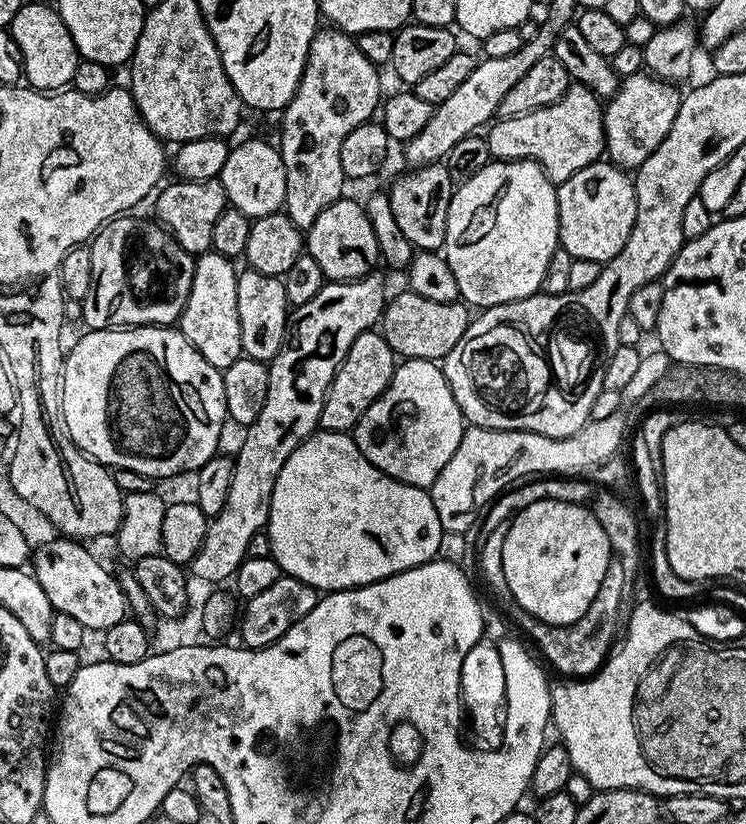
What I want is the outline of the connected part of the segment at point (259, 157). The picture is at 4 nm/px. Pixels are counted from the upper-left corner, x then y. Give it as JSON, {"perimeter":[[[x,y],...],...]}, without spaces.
{"perimeter":[[[244,140],[233,147],[226,158],[224,169],[218,177],[224,193],[228,195],[229,205],[250,218],[269,216],[284,207],[286,194],[286,173],[284,163],[275,143],[267,144],[264,140]]]}

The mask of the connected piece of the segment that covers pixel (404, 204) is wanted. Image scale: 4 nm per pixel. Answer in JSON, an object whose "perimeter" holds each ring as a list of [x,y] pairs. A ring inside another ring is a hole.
{"perimeter":[[[447,163],[422,164],[407,169],[392,188],[387,189],[390,206],[394,209],[394,218],[402,234],[412,243],[413,249],[435,252],[443,249],[446,238],[446,218],[450,210],[450,198],[454,191],[454,181],[448,173]]]}

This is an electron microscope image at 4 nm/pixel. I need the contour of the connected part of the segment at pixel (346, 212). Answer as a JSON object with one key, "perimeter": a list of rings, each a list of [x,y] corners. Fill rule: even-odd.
{"perimeter":[[[341,198],[326,206],[326,210],[314,218],[314,226],[306,230],[306,252],[318,262],[329,281],[359,280],[361,276],[369,275],[380,260],[380,251],[378,238],[374,238],[374,226],[370,226],[363,203],[359,199]]]}

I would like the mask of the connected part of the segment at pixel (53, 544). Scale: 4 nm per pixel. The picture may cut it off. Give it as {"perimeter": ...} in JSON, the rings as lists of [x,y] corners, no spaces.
{"perimeter":[[[56,538],[40,549],[35,549],[34,575],[46,590],[46,598],[50,598],[53,609],[62,614],[70,614],[70,618],[78,618],[85,630],[92,628],[97,634],[103,633],[110,626],[118,626],[130,612],[128,599],[122,590],[119,579],[111,576],[90,553],[83,543],[72,538]]]}

